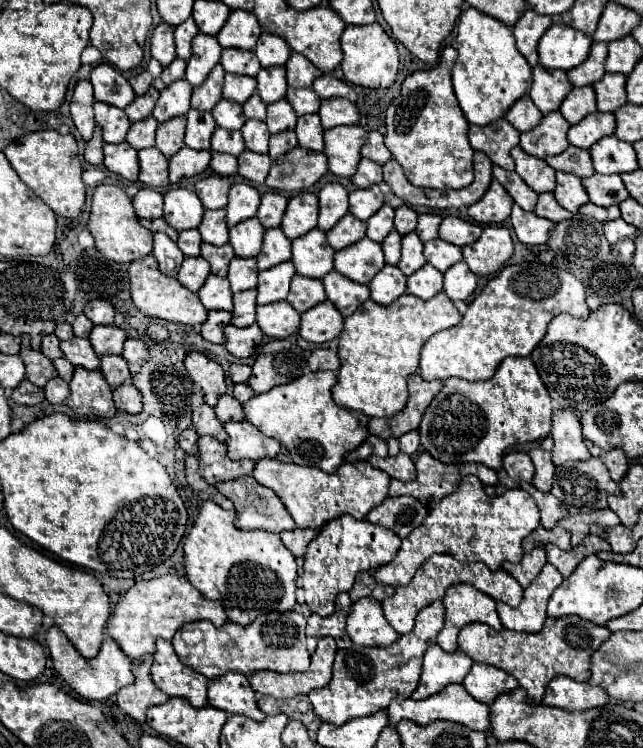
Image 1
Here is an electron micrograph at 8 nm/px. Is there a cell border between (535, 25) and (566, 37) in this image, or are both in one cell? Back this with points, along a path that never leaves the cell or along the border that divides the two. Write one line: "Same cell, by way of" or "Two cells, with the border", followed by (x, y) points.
Two cells, with the border (538, 63), (537, 48), (539, 40), (541, 39), (541, 36), (543, 36), (543, 34), (554, 24), (554, 21), (556, 19)

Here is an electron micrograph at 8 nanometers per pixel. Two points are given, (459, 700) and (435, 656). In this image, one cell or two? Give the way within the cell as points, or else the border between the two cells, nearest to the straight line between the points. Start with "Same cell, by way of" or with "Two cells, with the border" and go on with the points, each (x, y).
Two cells, with the border (411, 697), (413, 700), (426, 700), (431, 696), (437, 695), (443, 688), (448, 687), (449, 684), (462, 683)

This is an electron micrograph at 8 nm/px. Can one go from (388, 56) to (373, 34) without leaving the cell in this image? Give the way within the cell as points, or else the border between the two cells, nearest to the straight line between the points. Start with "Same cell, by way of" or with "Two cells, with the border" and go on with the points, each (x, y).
Same cell, by way of (378, 47)

